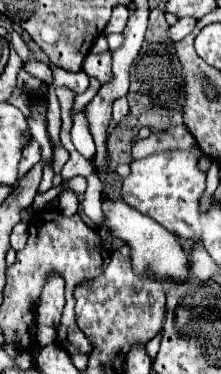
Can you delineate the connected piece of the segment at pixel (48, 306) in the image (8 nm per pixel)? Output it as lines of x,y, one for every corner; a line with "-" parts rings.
50,272
36,304
34,316
38,324
56,328
64,308
64,278
58,272

